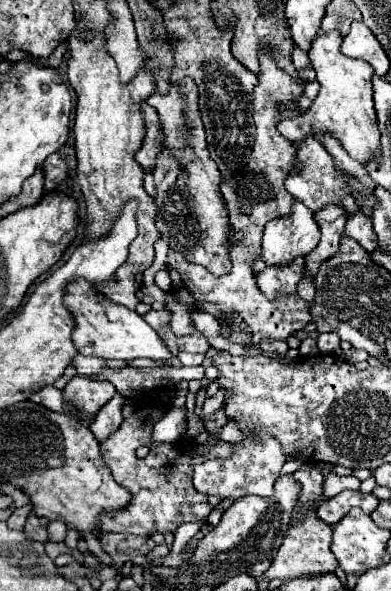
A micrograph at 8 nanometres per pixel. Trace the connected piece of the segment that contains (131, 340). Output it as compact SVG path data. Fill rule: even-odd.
M78 278L68 284L64 304L74 316L74 332L72 342L76 350L84 356L98 356L98 358L120 358L120 360L134 360L134 358L150 358L150 360L172 360L172 354L168 346L160 340L160 336L150 328L150 324L136 314L134 310L128 310L126 306L118 306L110 298L100 296L88 280Z

